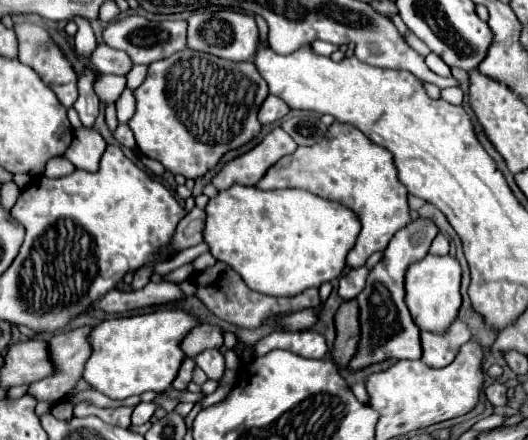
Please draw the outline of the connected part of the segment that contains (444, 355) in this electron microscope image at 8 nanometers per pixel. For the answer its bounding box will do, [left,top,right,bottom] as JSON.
[421,320,471,368]

